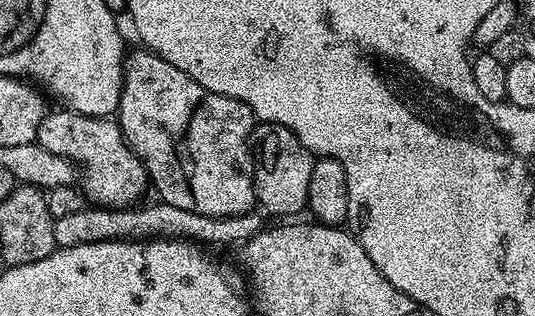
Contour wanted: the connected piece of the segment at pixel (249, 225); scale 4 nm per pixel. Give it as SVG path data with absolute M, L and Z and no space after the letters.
M161 201L148 207L109 207L88 205L76 213L59 217L54 222L55 241L59 248L82 246L85 243L130 240L194 240L199 244L243 243L265 226L263 214L258 211L238 216L212 217L186 211Z

